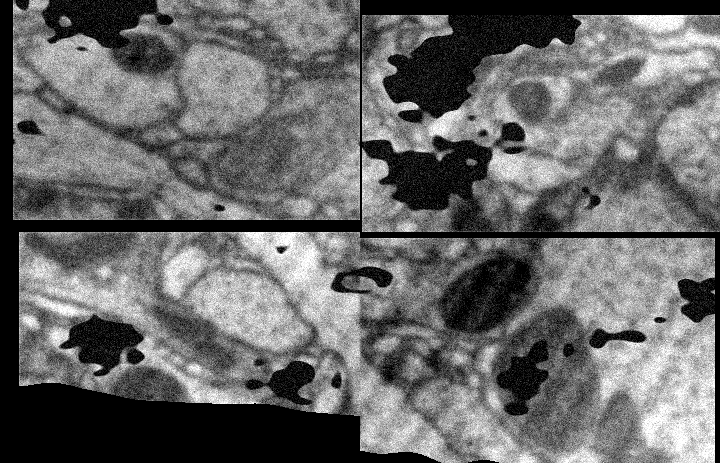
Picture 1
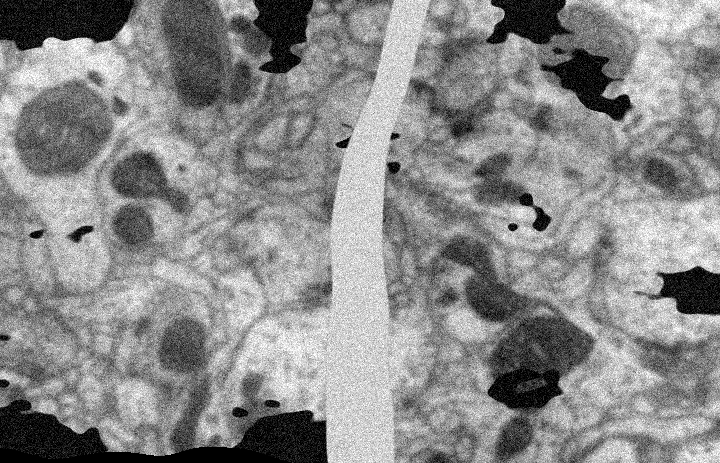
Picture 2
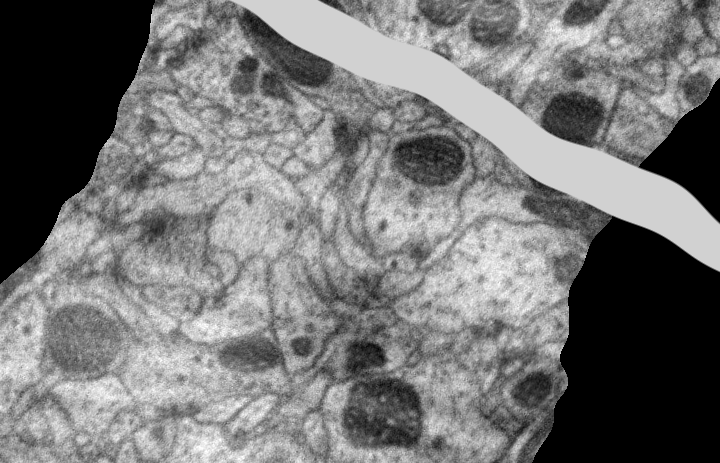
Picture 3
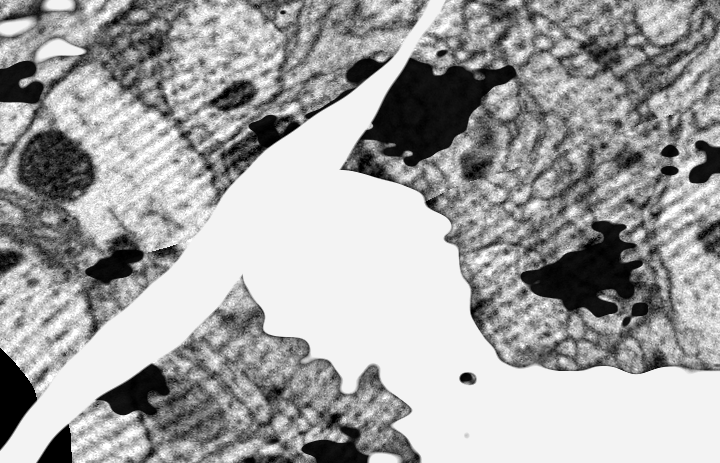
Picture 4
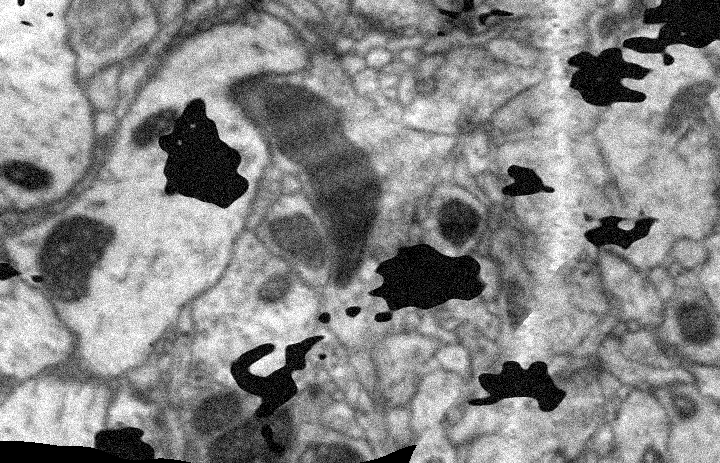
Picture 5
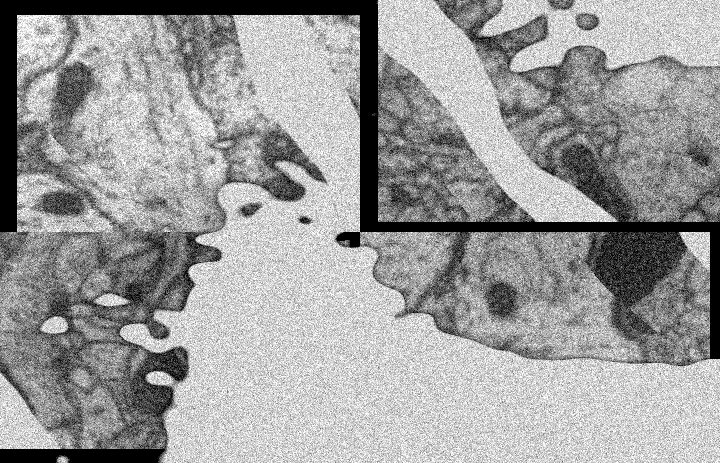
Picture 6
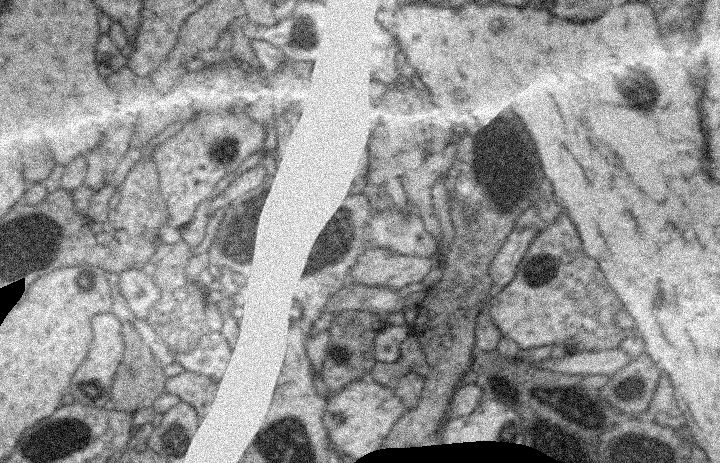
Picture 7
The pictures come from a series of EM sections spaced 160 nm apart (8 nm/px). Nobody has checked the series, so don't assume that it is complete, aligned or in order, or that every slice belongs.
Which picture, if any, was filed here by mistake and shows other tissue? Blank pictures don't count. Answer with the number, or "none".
1

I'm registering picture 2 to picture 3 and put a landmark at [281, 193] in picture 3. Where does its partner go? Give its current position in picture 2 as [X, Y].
[319, 124]

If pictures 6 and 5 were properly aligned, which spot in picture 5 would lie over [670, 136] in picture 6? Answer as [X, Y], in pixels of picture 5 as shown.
[672, 96]

